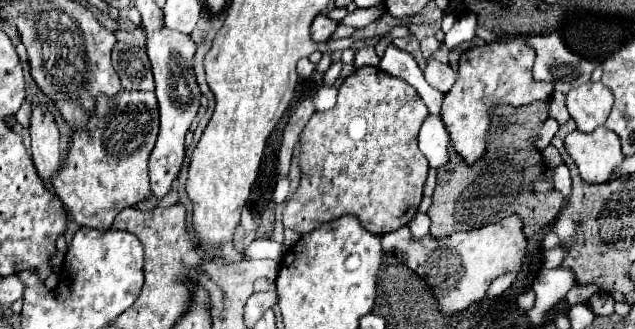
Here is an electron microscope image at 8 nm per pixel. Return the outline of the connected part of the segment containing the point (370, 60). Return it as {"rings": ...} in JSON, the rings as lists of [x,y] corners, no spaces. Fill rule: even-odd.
{"rings":[[[365,46],[365,48],[357,50],[353,66],[355,66],[355,68],[359,68],[359,66],[377,66],[377,54],[375,54],[375,48],[373,48],[373,46]]]}

